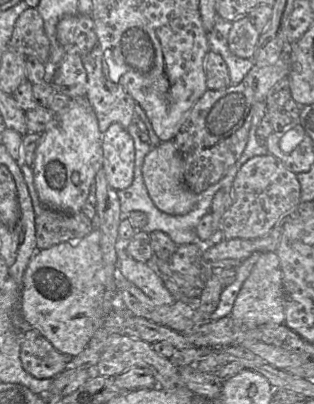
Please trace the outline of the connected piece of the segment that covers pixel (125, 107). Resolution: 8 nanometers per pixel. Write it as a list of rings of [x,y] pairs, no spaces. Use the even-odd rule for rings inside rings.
[[[96,45],[82,61],[88,81],[85,99],[96,114],[99,130],[104,133],[112,123],[118,123],[127,129],[135,115],[136,101],[104,73],[100,45]]]

